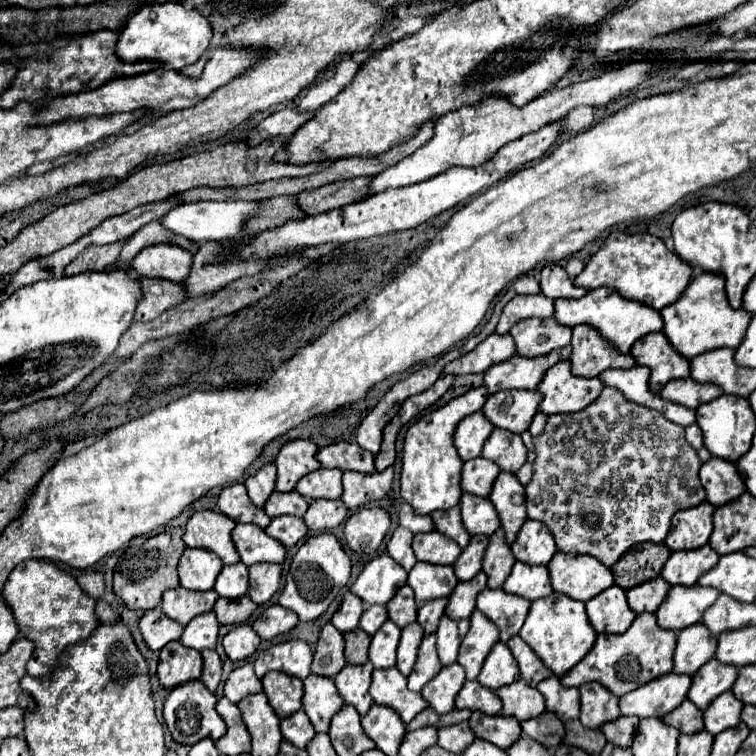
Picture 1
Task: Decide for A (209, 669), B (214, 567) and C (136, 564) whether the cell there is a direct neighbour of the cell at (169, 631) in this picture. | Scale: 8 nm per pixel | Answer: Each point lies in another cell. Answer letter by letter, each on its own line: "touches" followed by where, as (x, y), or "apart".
A: apart
B: apart
C: touches (151, 609)

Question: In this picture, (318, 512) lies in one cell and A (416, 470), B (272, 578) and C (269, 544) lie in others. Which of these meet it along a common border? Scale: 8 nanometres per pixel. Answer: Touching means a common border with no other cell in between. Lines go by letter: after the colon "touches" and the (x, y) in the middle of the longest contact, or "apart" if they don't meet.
A: apart
B: apart
C: apart

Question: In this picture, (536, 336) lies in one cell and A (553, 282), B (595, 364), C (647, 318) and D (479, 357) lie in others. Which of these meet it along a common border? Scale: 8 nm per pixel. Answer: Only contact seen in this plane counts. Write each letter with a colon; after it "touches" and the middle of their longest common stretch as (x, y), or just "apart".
A: apart
B: touches (571, 335)
C: touches (560, 322)
D: touches (514, 342)

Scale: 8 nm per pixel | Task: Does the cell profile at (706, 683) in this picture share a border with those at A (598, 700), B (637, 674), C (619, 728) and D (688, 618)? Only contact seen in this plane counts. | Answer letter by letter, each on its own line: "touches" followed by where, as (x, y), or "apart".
A: apart
B: apart
C: apart
D: apart

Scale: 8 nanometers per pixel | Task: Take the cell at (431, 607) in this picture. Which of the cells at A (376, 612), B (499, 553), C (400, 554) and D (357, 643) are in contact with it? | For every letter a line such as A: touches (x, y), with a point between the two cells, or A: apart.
A: apart
B: apart
C: apart
D: apart

